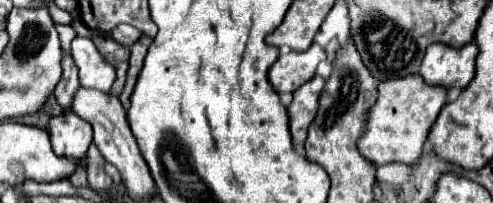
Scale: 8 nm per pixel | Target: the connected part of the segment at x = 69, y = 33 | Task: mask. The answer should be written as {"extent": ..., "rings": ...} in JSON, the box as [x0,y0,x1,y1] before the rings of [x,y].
{"extent":[57,24,75,52],"rings":[[[57,24],[57,32],[59,32],[59,40],[61,40],[61,46],[65,52],[69,52],[69,42],[75,38],[75,30],[71,26],[65,26],[65,24]]]}

